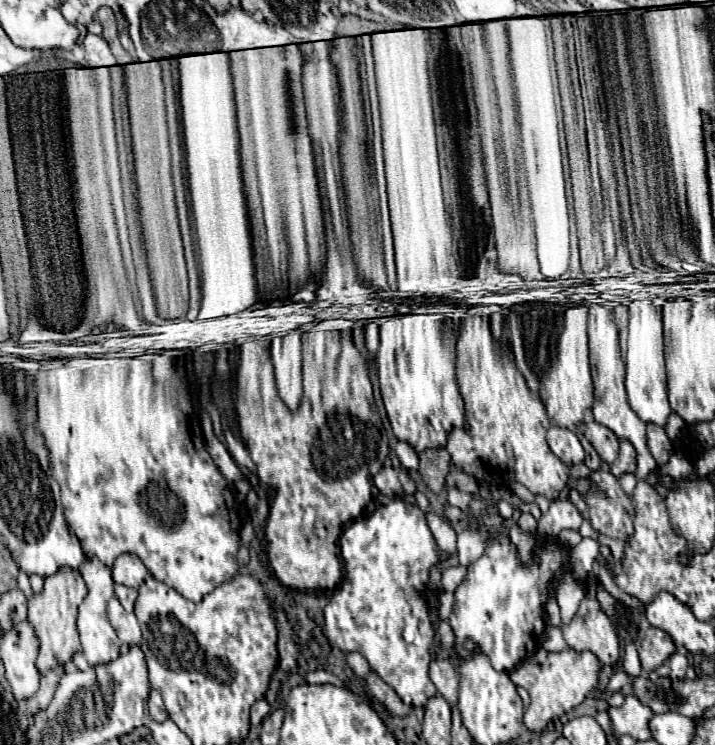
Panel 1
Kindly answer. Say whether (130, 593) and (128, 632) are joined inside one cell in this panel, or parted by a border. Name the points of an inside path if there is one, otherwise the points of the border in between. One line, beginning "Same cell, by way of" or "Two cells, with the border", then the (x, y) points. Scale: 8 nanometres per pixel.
Two cells, with the border (114, 597), (117, 597), (119, 599), (119, 602), (121, 602), (123, 608), (126, 611), (133, 612)

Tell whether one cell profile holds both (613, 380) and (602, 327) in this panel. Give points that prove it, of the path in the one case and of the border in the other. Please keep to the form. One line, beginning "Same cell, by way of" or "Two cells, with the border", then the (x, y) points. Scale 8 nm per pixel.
Same cell, by way of (605, 354)

